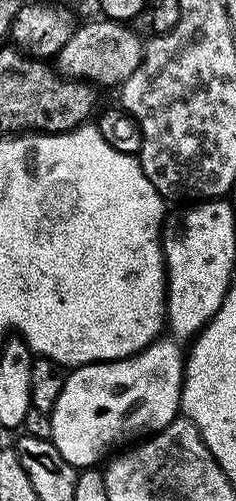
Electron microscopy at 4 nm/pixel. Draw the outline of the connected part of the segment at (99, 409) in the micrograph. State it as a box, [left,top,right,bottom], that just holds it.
[49,337,185,469]

